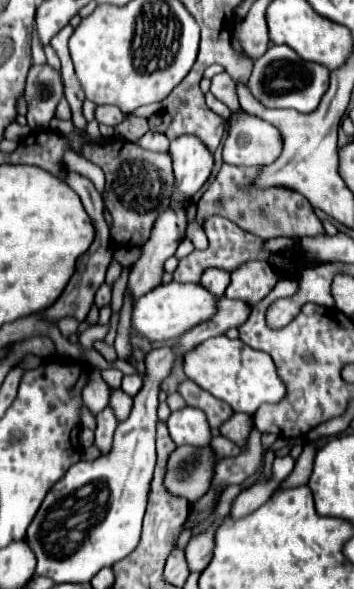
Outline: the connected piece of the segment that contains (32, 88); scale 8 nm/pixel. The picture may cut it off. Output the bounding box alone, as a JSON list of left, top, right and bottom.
[24,63,64,131]

